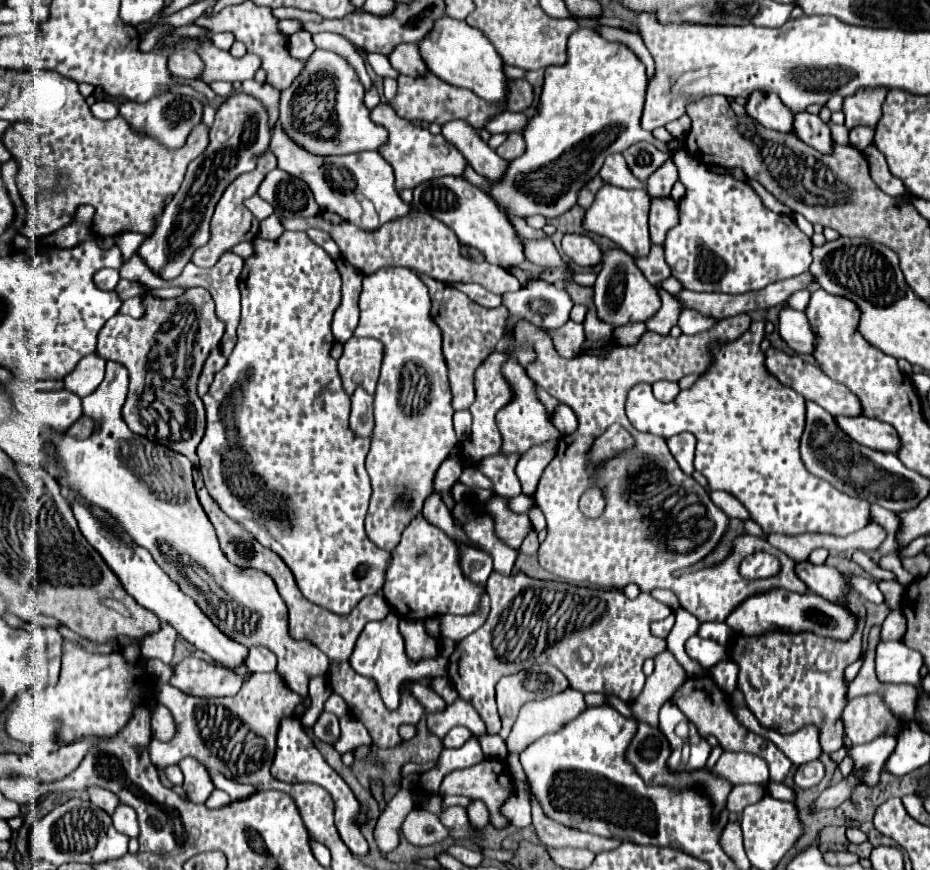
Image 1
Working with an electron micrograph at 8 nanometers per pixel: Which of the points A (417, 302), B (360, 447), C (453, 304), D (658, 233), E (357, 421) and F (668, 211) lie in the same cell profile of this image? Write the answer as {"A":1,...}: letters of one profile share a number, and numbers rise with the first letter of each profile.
{"A":1,"B":2,"C":3,"D":4,"E":5,"F":4}

